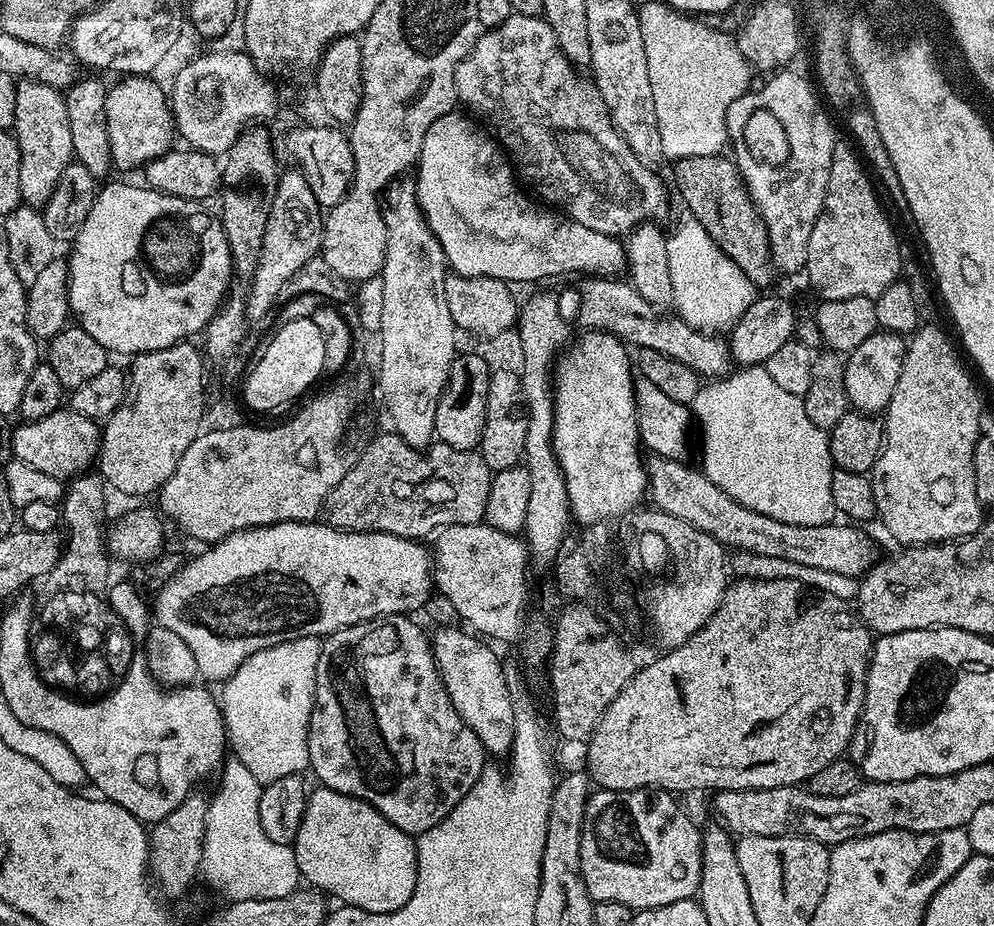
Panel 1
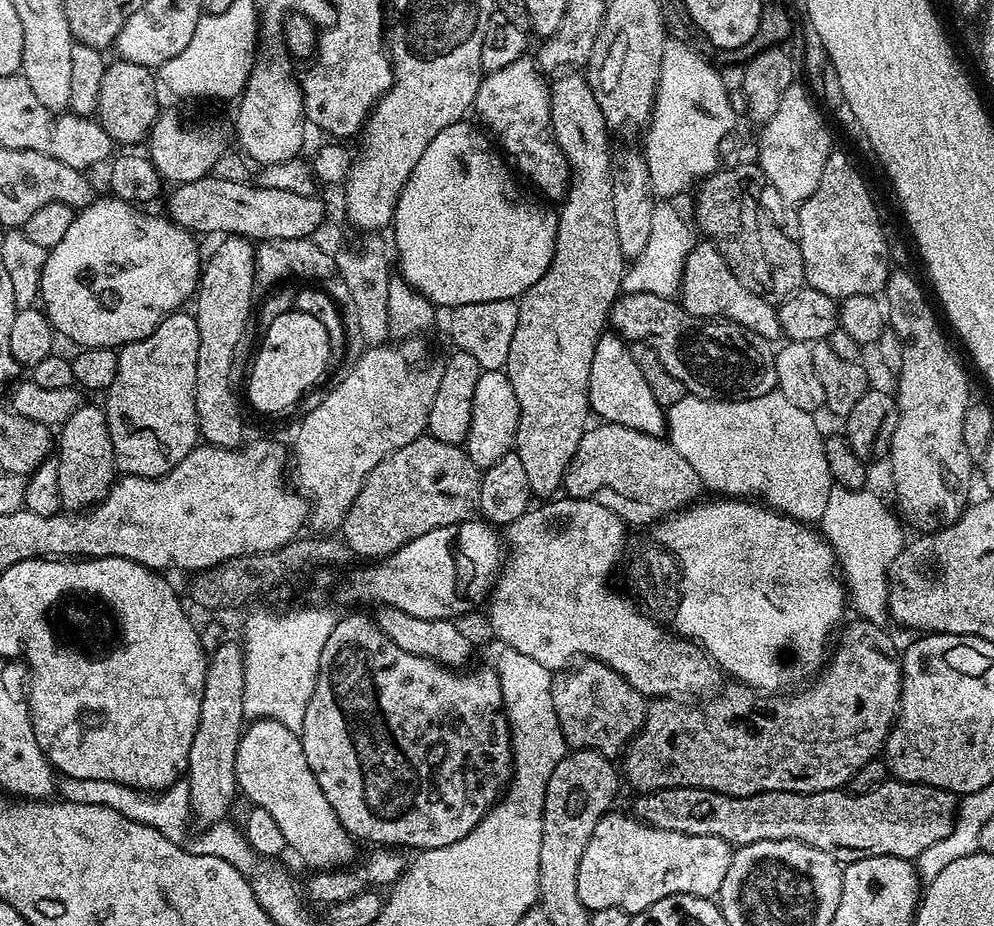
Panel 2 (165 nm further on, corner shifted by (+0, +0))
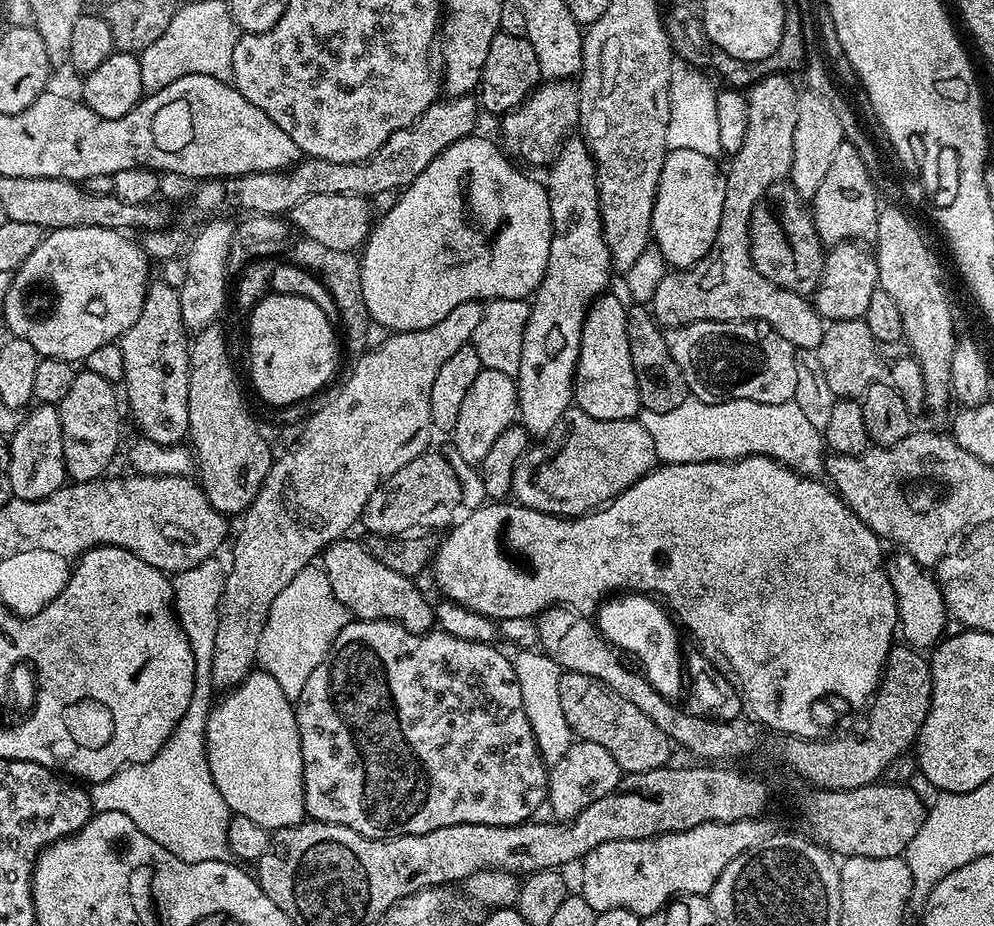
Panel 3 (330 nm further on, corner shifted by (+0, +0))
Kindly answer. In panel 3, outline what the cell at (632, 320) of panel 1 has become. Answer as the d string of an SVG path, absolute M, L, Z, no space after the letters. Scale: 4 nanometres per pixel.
M754 320L694 322L664 332L670 358L688 377L688 391L707 404L749 400L763 404L795 401L798 350L782 334Z

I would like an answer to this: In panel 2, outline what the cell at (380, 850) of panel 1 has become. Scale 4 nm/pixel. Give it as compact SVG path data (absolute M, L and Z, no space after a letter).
M256 718L245 727L236 754L236 782L255 807L266 809L278 822L285 845L316 868L312 870L336 870L353 863L357 841L342 826L309 770L301 737L282 722Z

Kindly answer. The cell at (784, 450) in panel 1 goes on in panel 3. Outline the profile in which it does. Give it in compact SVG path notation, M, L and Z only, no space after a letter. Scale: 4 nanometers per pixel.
M690 398L675 410L641 411L639 421L654 442L657 457L664 464L694 464L711 460L741 460L747 456L769 456L802 476L815 477L824 466L826 445L821 429L810 426L806 414L794 402L763 404L731 400L707 404Z

